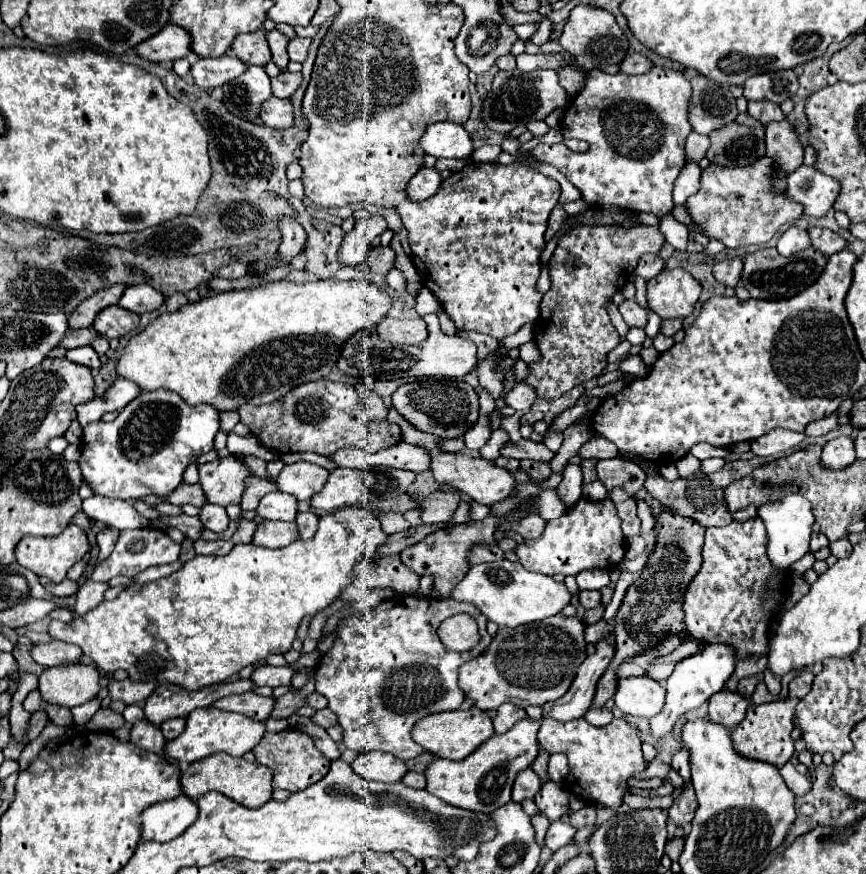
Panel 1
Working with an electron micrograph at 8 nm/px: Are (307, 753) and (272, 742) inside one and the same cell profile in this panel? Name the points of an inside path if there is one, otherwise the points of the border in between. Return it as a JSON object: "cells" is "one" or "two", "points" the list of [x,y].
{"cells":"one","points":[[289,758]]}

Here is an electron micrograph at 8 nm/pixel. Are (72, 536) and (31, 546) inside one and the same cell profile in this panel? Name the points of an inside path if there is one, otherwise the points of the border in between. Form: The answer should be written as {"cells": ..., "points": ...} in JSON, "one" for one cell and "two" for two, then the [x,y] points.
{"cells":"one","points":[[37,542]]}

